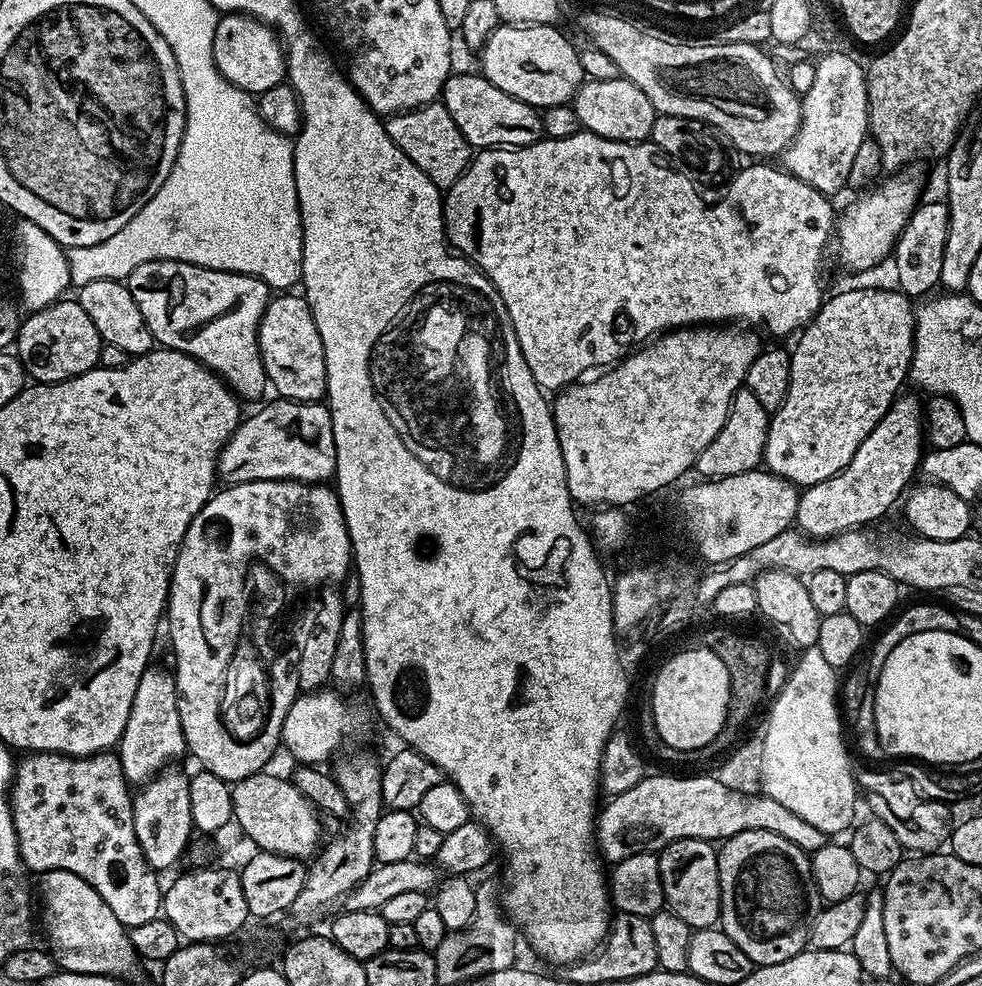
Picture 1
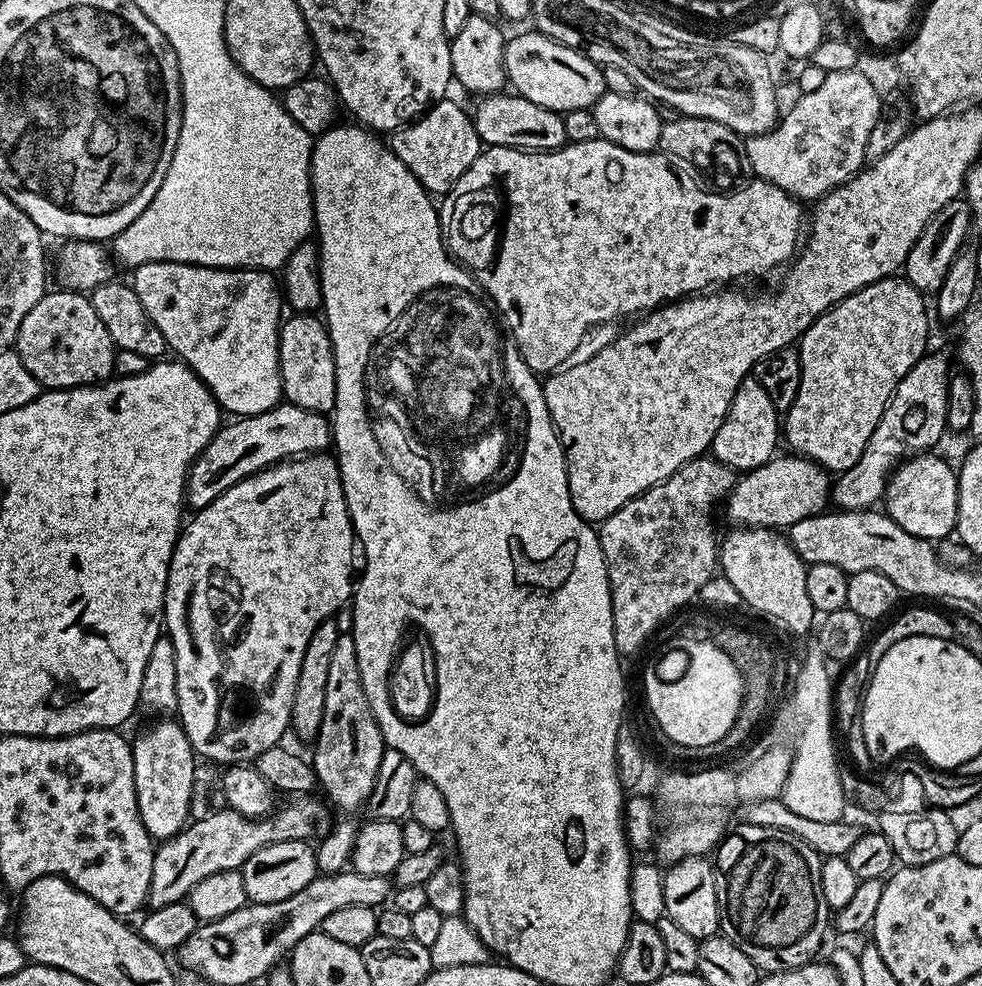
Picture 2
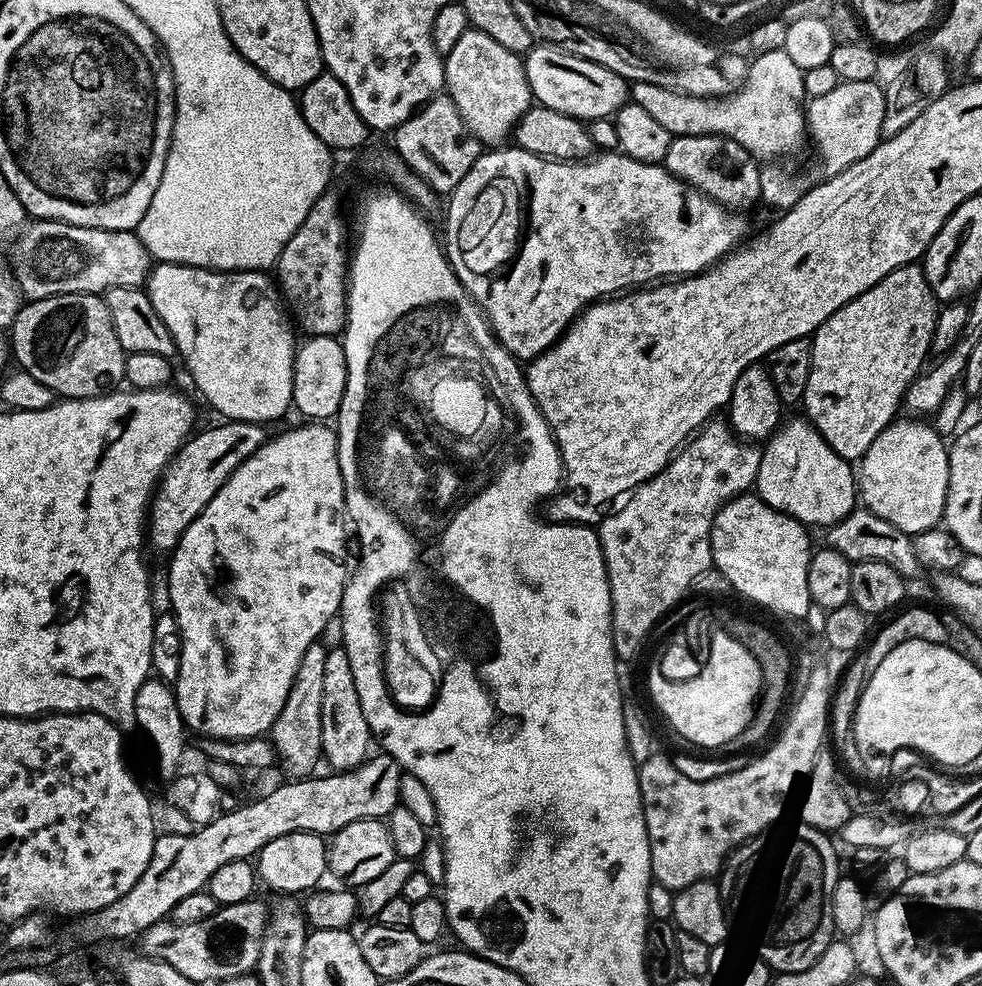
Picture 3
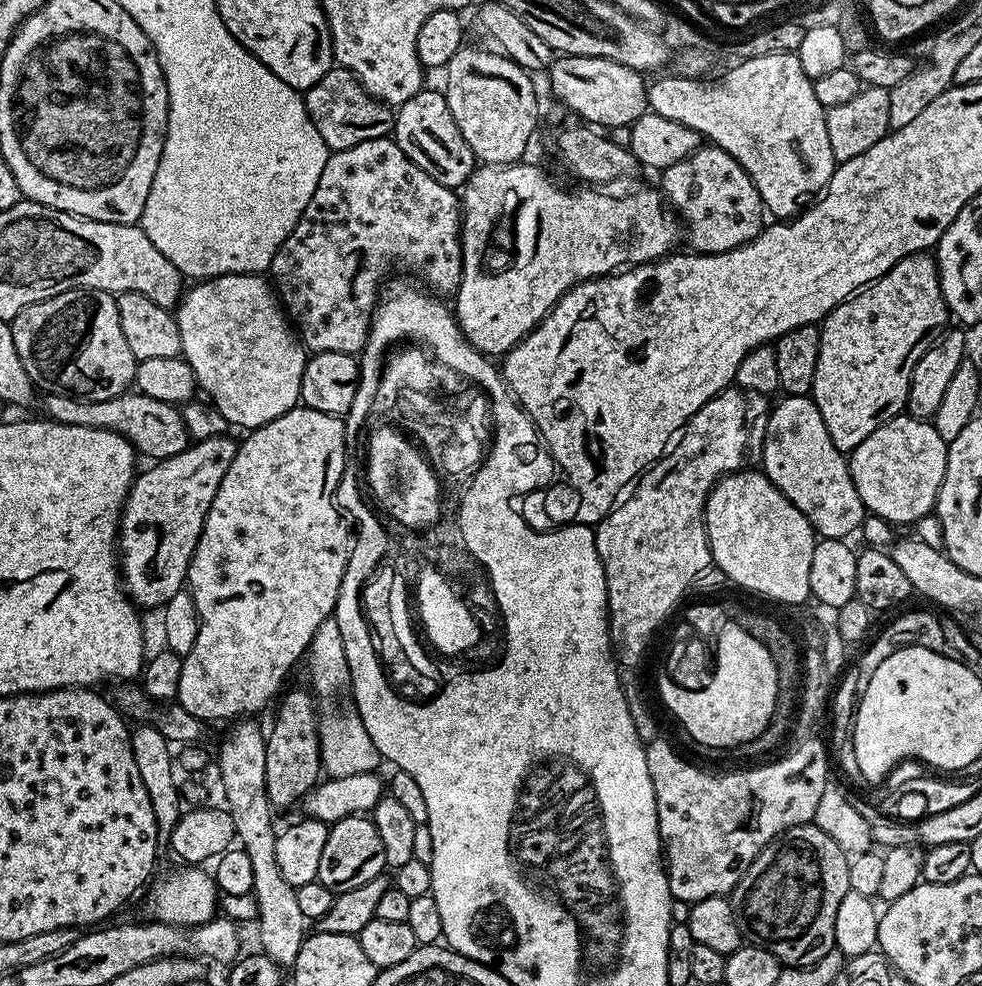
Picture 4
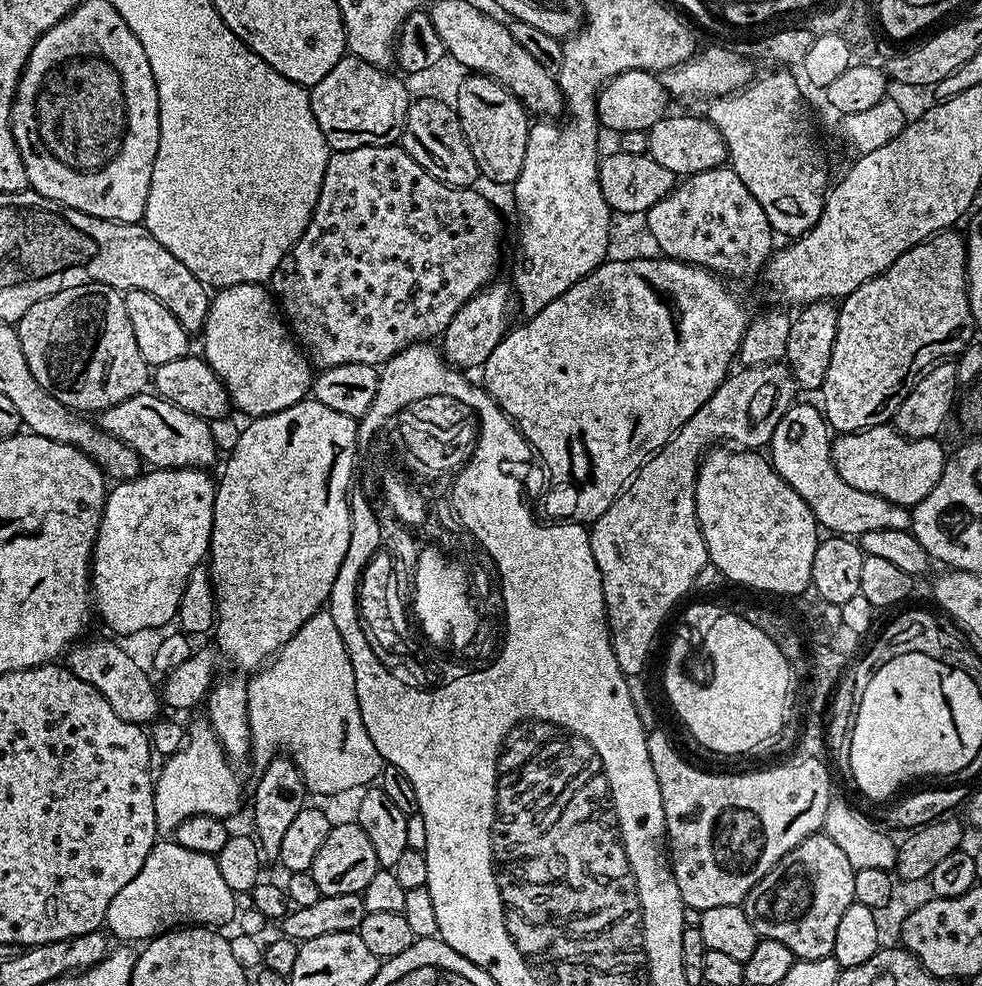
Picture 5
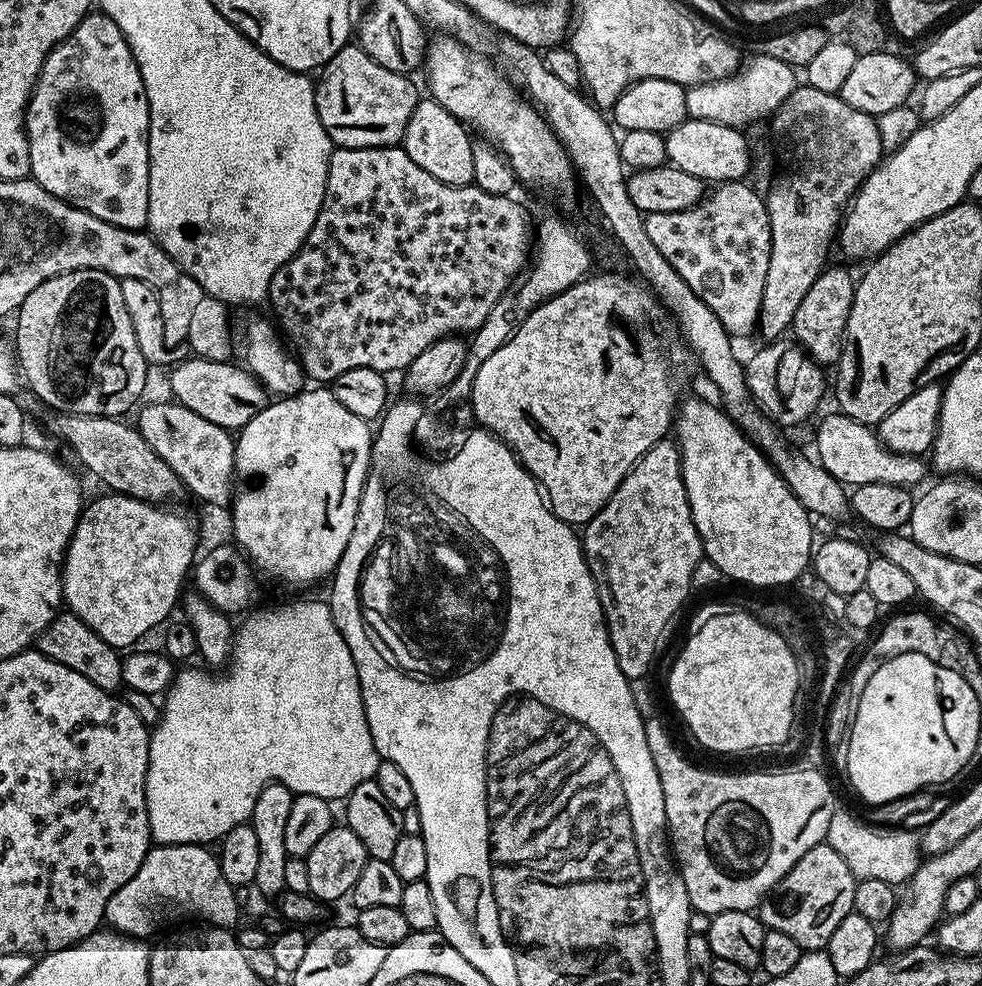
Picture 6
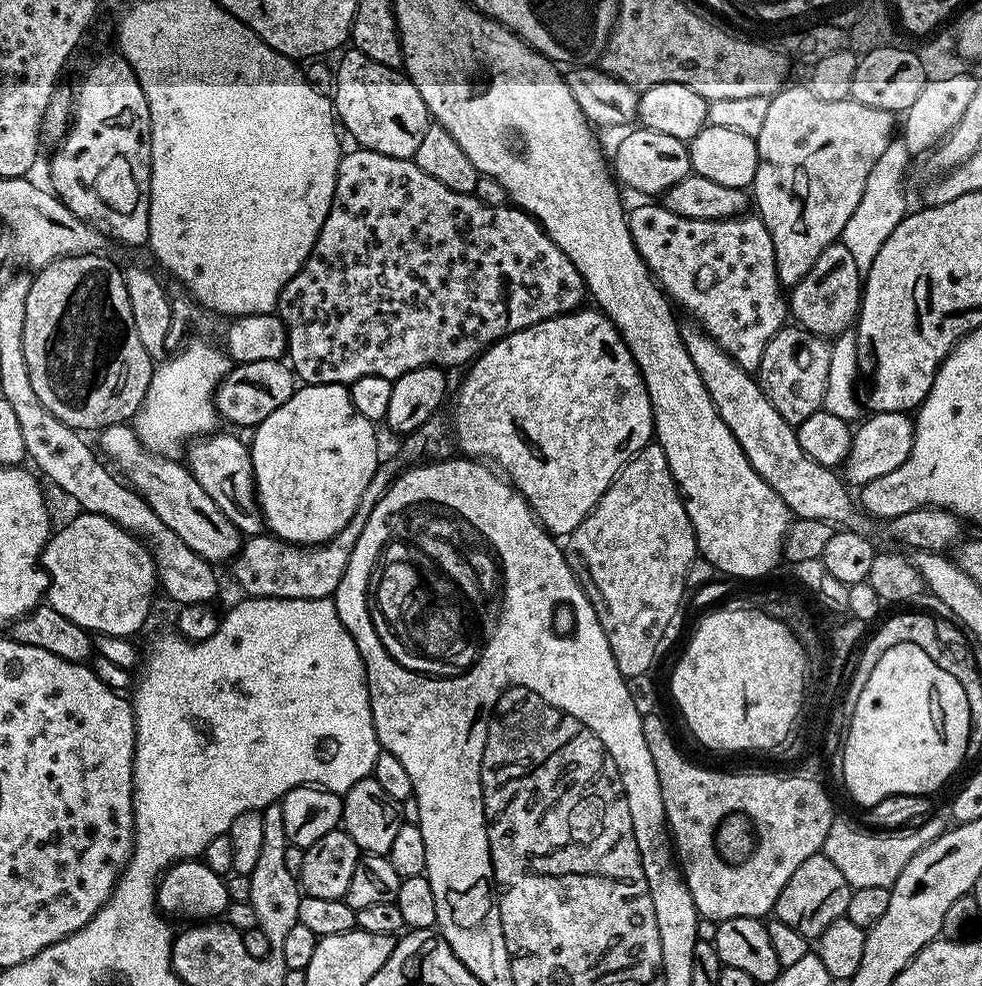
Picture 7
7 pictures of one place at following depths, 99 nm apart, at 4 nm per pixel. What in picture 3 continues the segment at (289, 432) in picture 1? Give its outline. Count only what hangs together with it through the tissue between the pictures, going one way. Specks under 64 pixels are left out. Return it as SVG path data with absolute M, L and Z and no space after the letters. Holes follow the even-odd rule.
M228 420L220 423L224 424L216 424L213 428L206 429L205 432L197 431L184 441L180 451L169 460L163 476L160 477L160 483L156 485L156 490L152 494L150 511L146 516L146 536L151 547L153 544L158 551L164 552L164 554L171 553L182 538L186 526L190 526L190 522L198 519L202 510L210 502L210 498L214 498L214 494L218 494L218 490L224 485L226 478L230 478L230 474L234 474L234 470L238 466L242 466L242 462L246 462L246 458L250 458L250 454L257 452L265 442L264 430L266 428L263 423L242 420Z

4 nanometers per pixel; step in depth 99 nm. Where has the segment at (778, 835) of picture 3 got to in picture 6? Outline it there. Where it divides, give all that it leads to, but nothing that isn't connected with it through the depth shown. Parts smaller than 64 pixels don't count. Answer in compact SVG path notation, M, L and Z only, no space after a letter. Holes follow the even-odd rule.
M825 842L814 846L814 850L806 850L806 854L802 854L802 858L798 858L798 862L792 867L790 874L786 874L786 878L782 878L780 887L775 889L770 902L760 905L758 915L764 921L765 929L790 934L790 938L794 938L794 942L798 942L800 949L824 950L827 949L830 934L834 934L838 922L842 922L842 918L846 918L846 914L853 912L854 890L857 883L856 875L850 870L850 866L846 866L846 862L842 862L842 856Z

